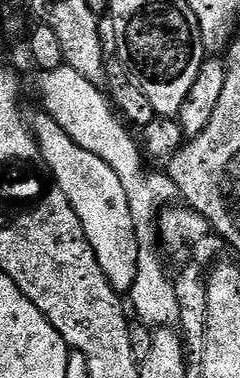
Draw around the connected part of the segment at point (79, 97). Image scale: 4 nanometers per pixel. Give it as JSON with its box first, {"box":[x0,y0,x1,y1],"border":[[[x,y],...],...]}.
{"box":[38,66,180,329],"border":[[[66,66],[40,75],[38,78],[40,79],[39,96],[43,99],[42,111],[46,115],[52,116],[57,122],[57,126],[61,126],[61,130],[65,130],[65,134],[69,134],[69,138],[73,138],[73,142],[77,142],[77,146],[81,146],[81,150],[89,150],[89,154],[97,154],[97,158],[101,158],[101,162],[105,162],[114,172],[118,172],[121,178],[121,186],[125,186],[125,194],[129,198],[129,212],[132,215],[134,229],[137,230],[138,240],[137,275],[133,286],[127,293],[130,305],[131,302],[133,304],[133,306],[131,305],[132,311],[134,312],[135,310],[140,320],[149,326],[148,329],[178,327],[180,307],[177,305],[175,285],[170,278],[169,272],[167,276],[159,252],[159,248],[161,249],[161,237],[158,233],[157,223],[159,213],[163,211],[165,206],[170,205],[174,201],[171,199],[176,199],[179,196],[177,186],[170,176],[167,175],[166,171],[147,172],[146,166],[143,165],[145,158],[140,141],[136,137],[135,140],[131,137],[132,129],[117,115],[112,101],[100,85],[81,78],[81,74],[77,74],[77,70]]]}

